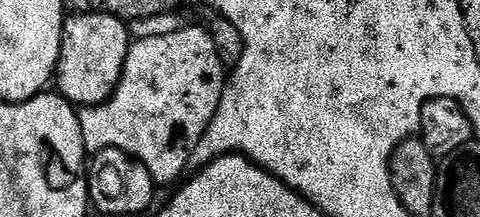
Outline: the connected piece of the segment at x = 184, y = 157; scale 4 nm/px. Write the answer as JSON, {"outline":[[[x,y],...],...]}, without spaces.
{"outline":[[[192,25],[189,29],[133,40],[112,97],[101,105],[89,105],[79,110],[85,150],[95,155],[103,149],[117,149],[142,163],[157,186],[175,186],[181,180],[180,172],[189,168],[188,160],[198,139],[202,139],[206,127],[210,127],[210,119],[214,119],[218,111],[225,80],[226,66],[218,59],[218,51],[214,51],[214,39],[210,39],[207,28]]]}

